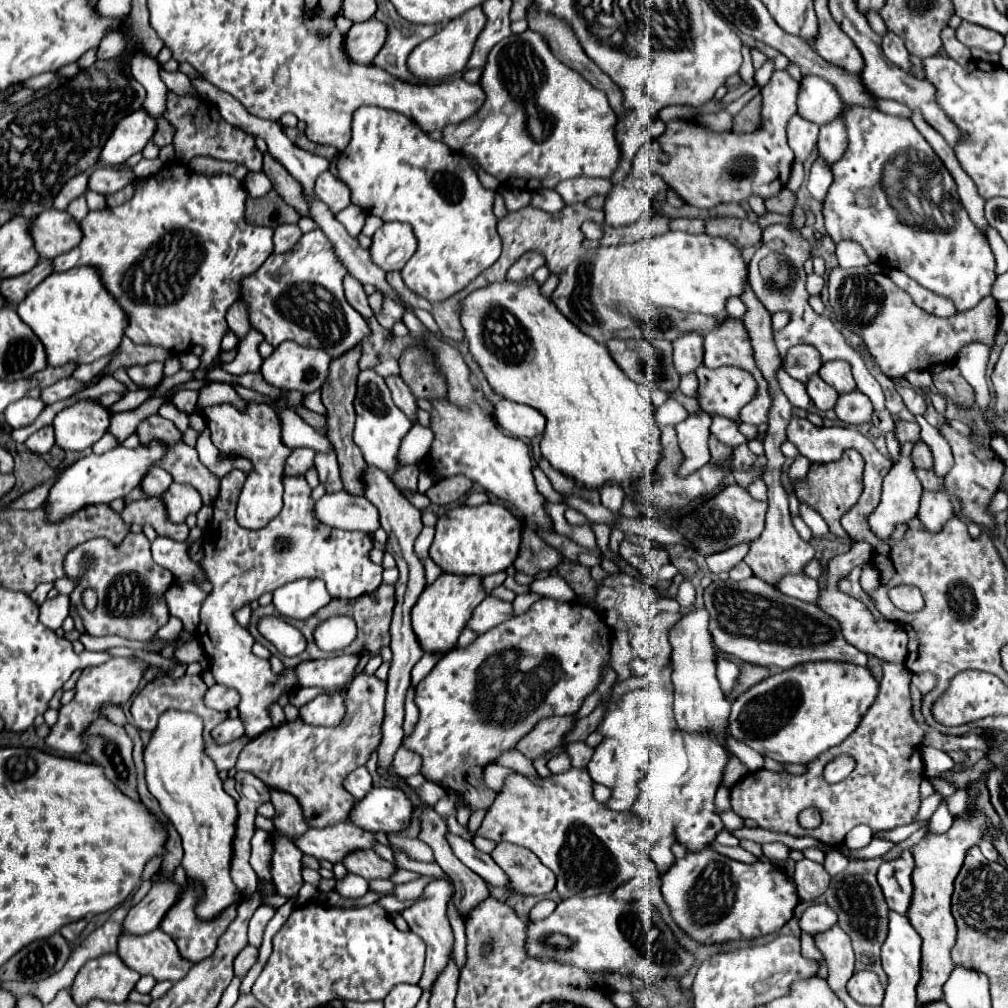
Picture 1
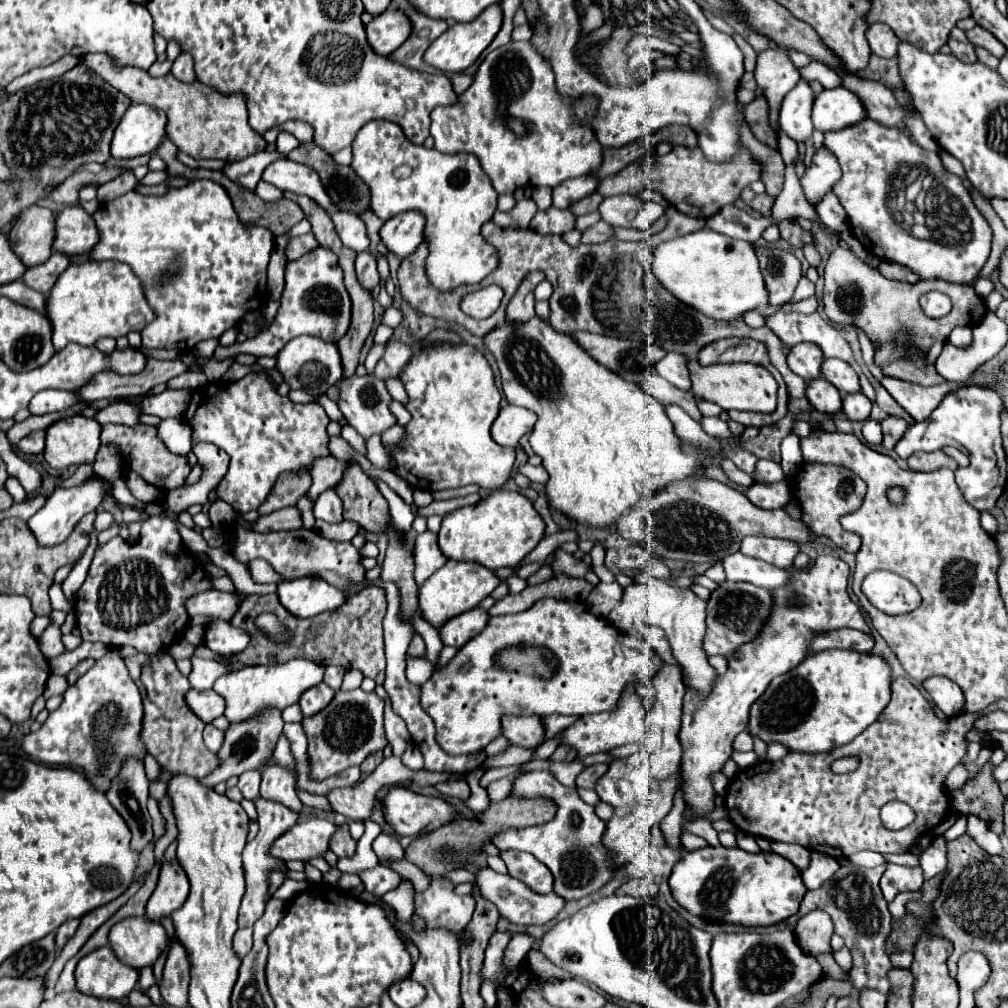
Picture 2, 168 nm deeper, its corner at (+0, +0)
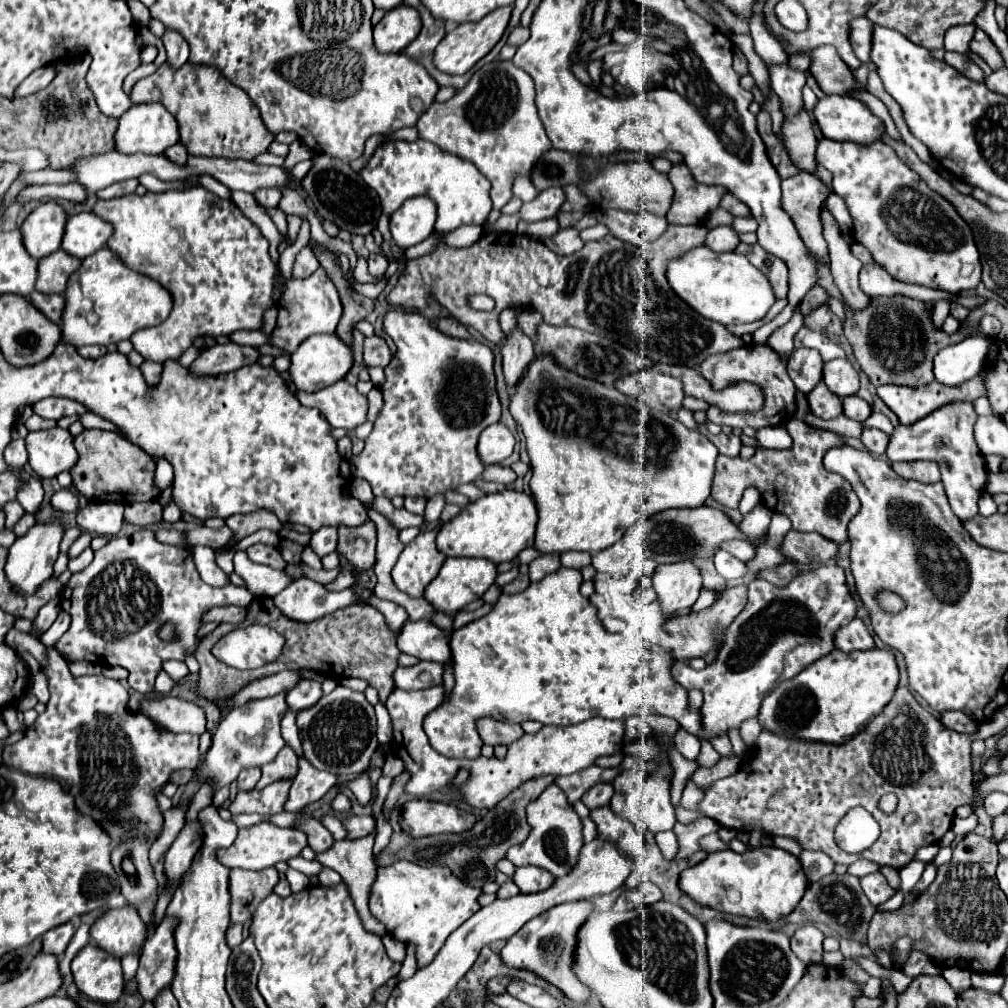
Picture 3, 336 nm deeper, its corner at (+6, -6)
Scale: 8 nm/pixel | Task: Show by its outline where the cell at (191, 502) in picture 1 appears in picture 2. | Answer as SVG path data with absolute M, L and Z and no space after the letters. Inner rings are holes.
M207 442L193 446L193 454L203 468L201 478L193 486L181 486L165 494L165 518L147 518L135 544L115 536L105 546L97 548L87 580L75 598L75 616L83 640L103 642L107 648L133 646L137 652L149 656L149 662L143 664L141 672L141 682L147 690L147 698L143 700L145 716L141 736L147 752L171 774L203 778L203 774L209 774L215 768L215 754L203 746L201 732L205 722L191 718L191 710L183 704L183 694L191 686L177 670L175 660L169 654L169 646L175 644L187 628L189 616L185 602L199 592L211 590L213 584L199 558L183 548L175 520L181 510L207 500L209 492L227 472L227 454Z

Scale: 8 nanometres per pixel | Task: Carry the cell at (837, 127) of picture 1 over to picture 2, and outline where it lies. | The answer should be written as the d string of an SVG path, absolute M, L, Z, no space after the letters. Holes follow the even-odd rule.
M823 148L813 156L811 166L805 170L805 174L799 178L803 194L809 204L817 206L821 198L833 190L833 186L839 182L841 170L839 162L833 154L827 154Z

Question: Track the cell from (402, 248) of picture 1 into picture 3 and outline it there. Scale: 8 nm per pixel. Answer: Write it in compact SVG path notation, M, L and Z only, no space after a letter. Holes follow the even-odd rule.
M421 196L407 200L389 222L391 236L399 248L409 248L423 242L433 232L435 224L435 204L433 200Z

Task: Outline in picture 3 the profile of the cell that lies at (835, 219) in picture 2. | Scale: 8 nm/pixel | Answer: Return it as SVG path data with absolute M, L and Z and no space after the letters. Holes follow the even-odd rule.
M831 194L829 196L829 200L825 202L825 208L829 208L829 212L835 216L835 220L837 220L837 224L839 224L839 228L843 230L843 232L849 232L851 230L851 216L849 216L849 212L847 212L847 206L845 206L845 202L837 196L837 194Z

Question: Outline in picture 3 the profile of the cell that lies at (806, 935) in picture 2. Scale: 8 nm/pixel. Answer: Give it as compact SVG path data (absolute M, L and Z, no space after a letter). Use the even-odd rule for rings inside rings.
M805 924L799 926L791 938L791 948L795 952L795 956L803 962L803 964L821 964L823 962L823 932L813 926L813 924Z

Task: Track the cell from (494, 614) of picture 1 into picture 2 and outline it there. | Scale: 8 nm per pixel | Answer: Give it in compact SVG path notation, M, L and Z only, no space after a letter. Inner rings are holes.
M479 608L463 612L455 618L449 618L445 624L441 624L437 628L439 638L445 646L461 648L475 634L479 634L479 630L483 630L483 624L487 624L487 618L489 618L489 614L485 610L479 610Z

